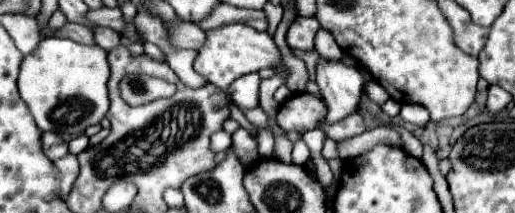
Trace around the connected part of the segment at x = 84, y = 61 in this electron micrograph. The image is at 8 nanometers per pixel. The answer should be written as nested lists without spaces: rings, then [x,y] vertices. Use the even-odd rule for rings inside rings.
[[[47,37],[23,57],[17,87],[41,131],[77,137],[89,125],[97,125],[109,111],[109,75],[111,69],[105,49],[81,45],[71,39]]]

